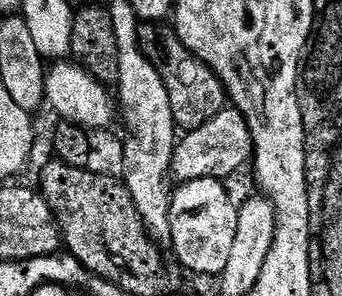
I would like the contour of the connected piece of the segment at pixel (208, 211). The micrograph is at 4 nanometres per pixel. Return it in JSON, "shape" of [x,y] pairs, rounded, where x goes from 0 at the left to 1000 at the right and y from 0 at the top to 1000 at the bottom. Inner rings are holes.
{"shape":[[[591,601],[532,618],[500,659],[494,831],[512,841],[515,878],[570,926],[640,932],[670,892],[670,851],[693,797],[699,696],[652,628],[661,625],[637,601]]]}

